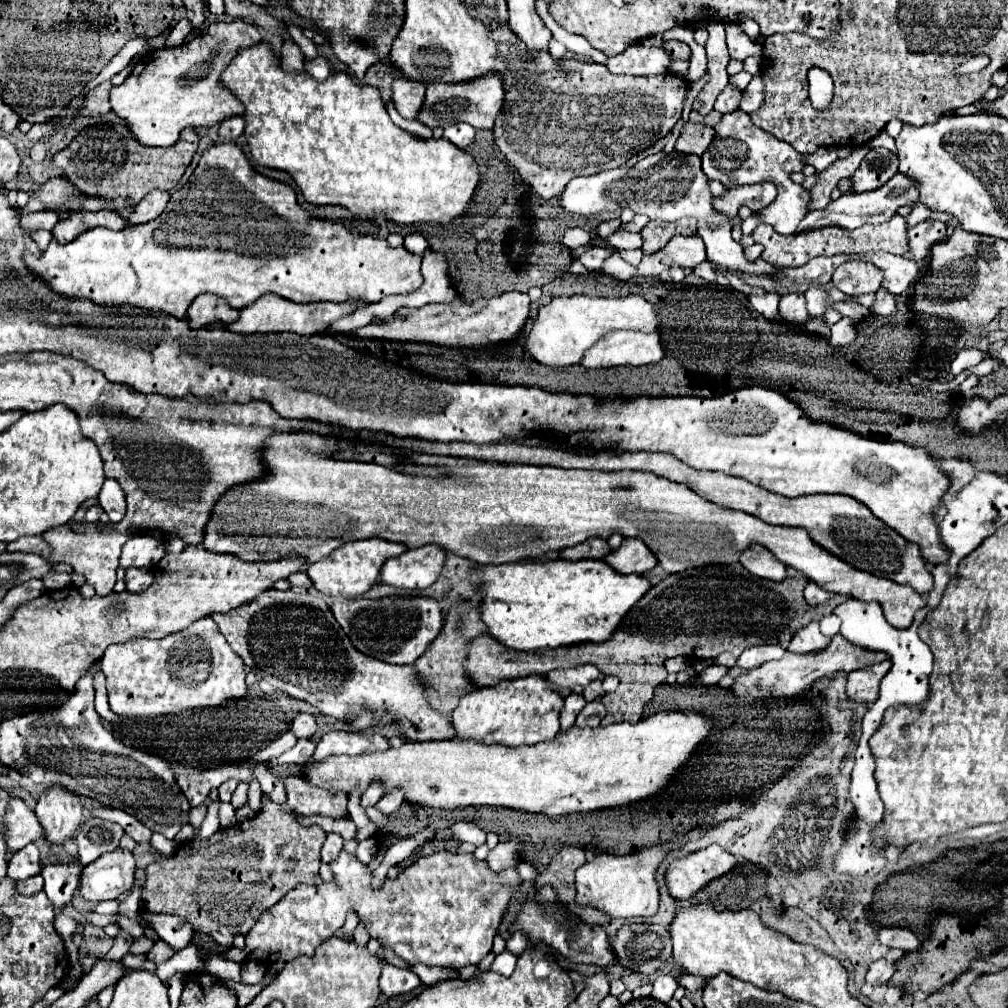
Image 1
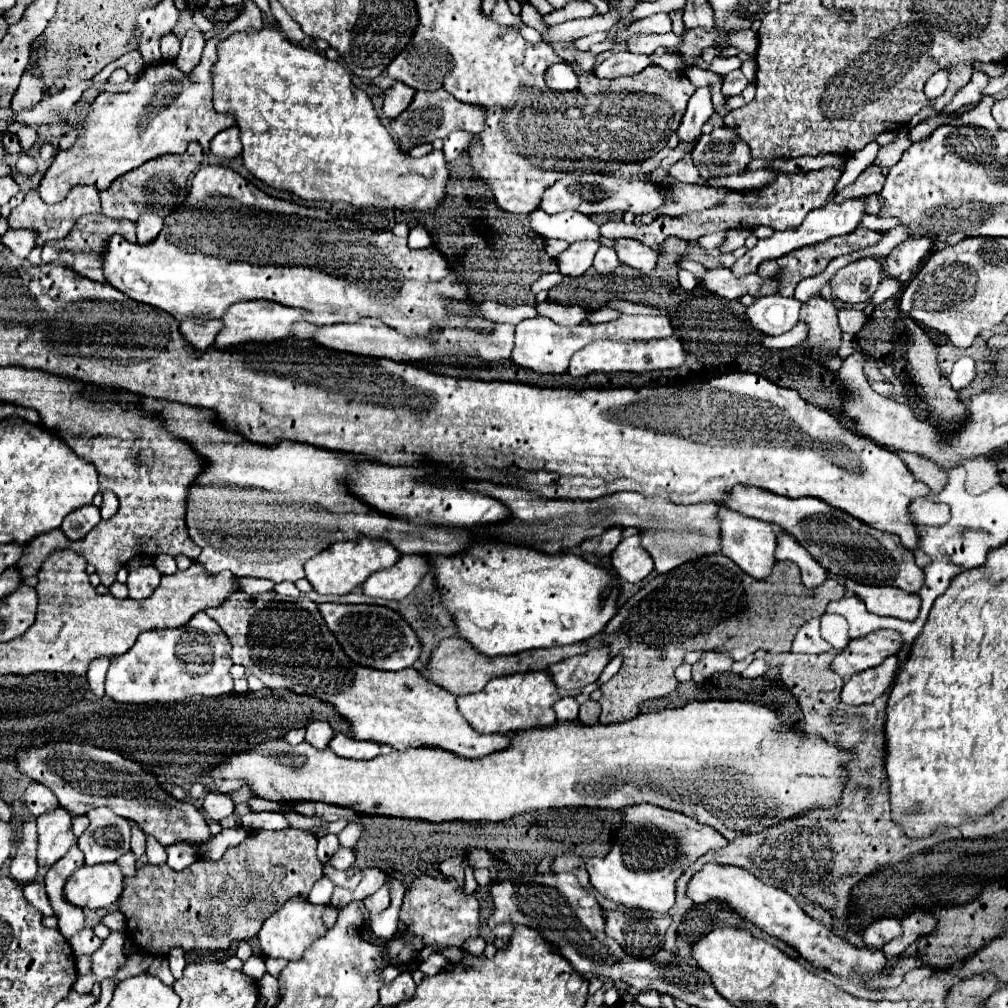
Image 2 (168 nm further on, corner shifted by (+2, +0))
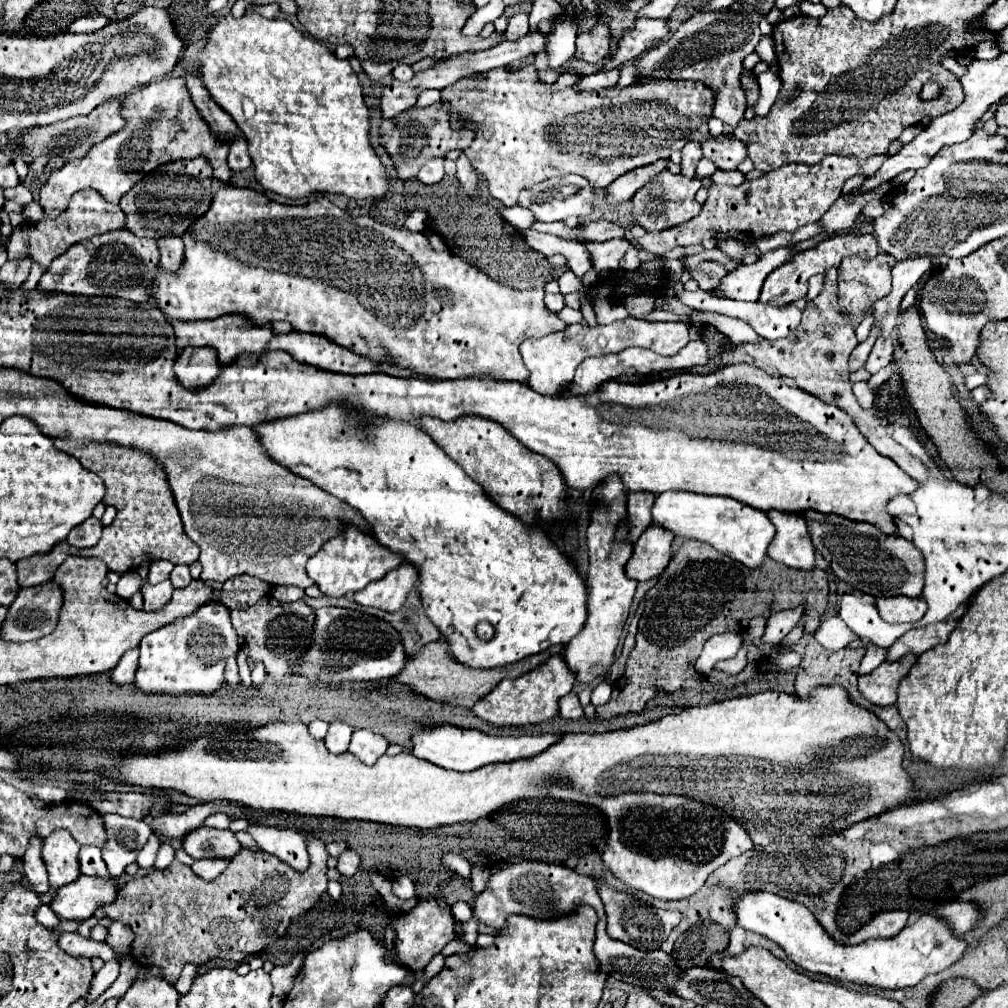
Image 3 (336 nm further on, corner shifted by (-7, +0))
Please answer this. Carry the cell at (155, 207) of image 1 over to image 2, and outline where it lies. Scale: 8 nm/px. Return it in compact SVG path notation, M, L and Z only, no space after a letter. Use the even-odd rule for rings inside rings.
M143 212L143 216L139 216L135 226L137 226L137 242L147 244L161 232L163 218L157 212Z

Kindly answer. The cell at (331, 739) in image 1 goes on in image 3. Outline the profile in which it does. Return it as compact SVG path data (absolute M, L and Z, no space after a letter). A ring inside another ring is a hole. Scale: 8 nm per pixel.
M362 728L362 730L354 730L348 752L352 752L364 764L372 766L386 752L388 746L390 744L388 744L388 740L384 740L384 736L380 736L376 732L368 732L366 728Z

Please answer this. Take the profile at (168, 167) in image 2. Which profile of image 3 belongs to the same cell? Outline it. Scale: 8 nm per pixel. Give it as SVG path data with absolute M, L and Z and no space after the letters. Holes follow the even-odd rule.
M206 158L182 160L162 166L156 174L144 176L128 194L122 196L120 208L126 214L126 228L136 236L184 236L188 226L204 216L212 204L212 166Z

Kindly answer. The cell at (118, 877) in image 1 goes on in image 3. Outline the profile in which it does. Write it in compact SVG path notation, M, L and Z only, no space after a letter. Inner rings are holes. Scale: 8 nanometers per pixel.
M82 874L56 892L50 908L58 920L86 920L96 908L112 904L114 900L116 886L110 880Z

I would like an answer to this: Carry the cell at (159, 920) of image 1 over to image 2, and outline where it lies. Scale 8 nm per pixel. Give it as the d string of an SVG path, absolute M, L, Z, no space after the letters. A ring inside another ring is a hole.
M171 948L171 952L167 954L167 960L169 960L169 964L171 964L171 972L173 972L173 976L179 978L179 976L183 974L185 964L187 964L187 960L185 960L185 952L183 952L181 948Z

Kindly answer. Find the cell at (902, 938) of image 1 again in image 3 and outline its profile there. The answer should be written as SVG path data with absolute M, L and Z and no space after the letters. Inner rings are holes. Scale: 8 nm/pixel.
M904 910L880 912L880 916L872 918L864 928L848 936L844 944L860 944L868 938L892 938L906 926L908 918L910 918L910 912L904 912Z

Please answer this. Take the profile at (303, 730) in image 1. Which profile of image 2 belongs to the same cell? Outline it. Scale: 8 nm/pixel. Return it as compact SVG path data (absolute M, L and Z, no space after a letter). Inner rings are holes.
M311 722L307 726L307 734L305 734L305 742L309 742L315 748L327 748L327 742L333 738L333 728L327 722Z

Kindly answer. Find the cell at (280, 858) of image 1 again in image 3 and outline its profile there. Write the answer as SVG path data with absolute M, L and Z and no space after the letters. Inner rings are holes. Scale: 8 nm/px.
M304 834L304 836L306 836L306 840L308 840L308 852L312 852L312 864L310 864L310 868L308 868L306 872L296 872L296 870L292 870L288 864L284 864L280 858L276 858L276 856L272 856L272 854L268 854L268 852L256 852L256 854L254 854L254 852L250 852L250 850L244 848L238 856L232 858L232 862L230 862L228 868L222 872L222 876L218 876L218 878L212 880L212 882L206 882L206 880L198 878L188 866L184 866L184 864L180 864L178 860L174 860L166 870L148 870L142 878L128 880L128 882L118 890L116 902L104 906L104 914L106 914L106 918L110 918L110 920L114 920L114 922L122 922L122 924L126 924L126 926L132 928L132 932L134 932L134 942L132 942L132 956L134 956L134 960L136 960L140 966L144 966L144 968L146 968L146 966L148 966L148 968L158 966L158 968L162 970L162 978L164 978L166 982L170 982L170 984L174 984L174 982L178 980L178 976L180 976L184 964L196 964L196 966L200 966L200 964L206 964L208 960L214 960L214 958L240 962L240 960L244 960L246 956L252 956L252 954L262 952L262 950L264 950L268 944L272 944L276 938L284 936L286 930L288 930L288 926L290 926L300 914L308 912L308 910L318 902L320 894L326 892L326 886L328 886L328 878L326 878L326 870L328 870L328 868L326 868L326 860L328 860L326 846L324 846L320 840L316 840L314 836L308 836L308 834Z

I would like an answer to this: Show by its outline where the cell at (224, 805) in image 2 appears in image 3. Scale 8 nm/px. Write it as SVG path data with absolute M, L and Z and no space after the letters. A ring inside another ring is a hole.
M212 814L204 820L206 828L218 828L218 830L228 830L232 818L228 814Z

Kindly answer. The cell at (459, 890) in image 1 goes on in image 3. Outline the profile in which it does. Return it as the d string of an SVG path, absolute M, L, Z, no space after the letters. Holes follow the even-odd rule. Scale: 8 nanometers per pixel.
M344 850L340 856L338 856L338 866L336 870L342 874L342 876L354 876L356 870L358 870L358 864L360 864L360 856L352 850Z

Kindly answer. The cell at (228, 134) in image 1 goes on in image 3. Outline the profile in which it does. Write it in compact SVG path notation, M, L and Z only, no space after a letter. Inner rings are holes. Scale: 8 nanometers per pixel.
M242 136L230 144L228 166L230 166L234 172L240 172L240 170L246 170L246 168L252 166L252 158L250 158L250 154L248 154L248 144L244 142Z

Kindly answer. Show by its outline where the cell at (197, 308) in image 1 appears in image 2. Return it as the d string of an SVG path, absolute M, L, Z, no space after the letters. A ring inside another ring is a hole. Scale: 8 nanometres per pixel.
M191 318L187 322L181 322L179 330L195 350L203 352L215 342L215 336L219 334L221 326L223 326L223 320L217 320L217 318L209 318L209 320Z

